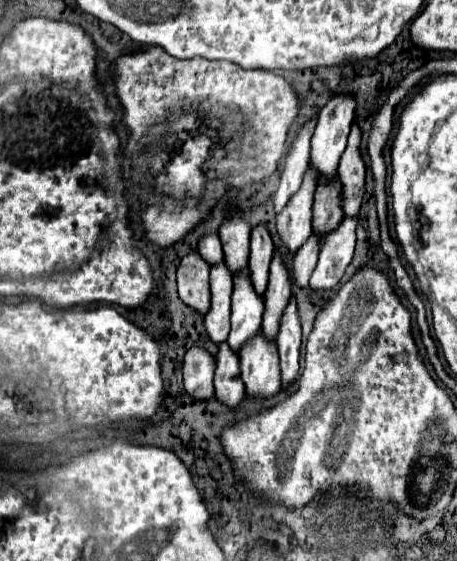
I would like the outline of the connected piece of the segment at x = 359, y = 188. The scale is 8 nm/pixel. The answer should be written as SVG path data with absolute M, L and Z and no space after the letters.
M357 123L351 125L349 143L339 163L339 177L343 183L343 211L345 215L353 215L359 211L363 195L365 195L365 163L359 151L361 145L361 129Z

